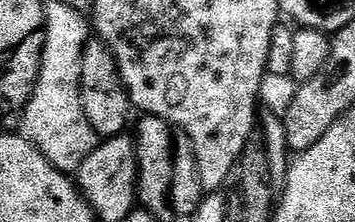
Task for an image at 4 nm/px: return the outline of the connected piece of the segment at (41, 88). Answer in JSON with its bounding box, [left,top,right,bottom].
[19,17,99,174]

